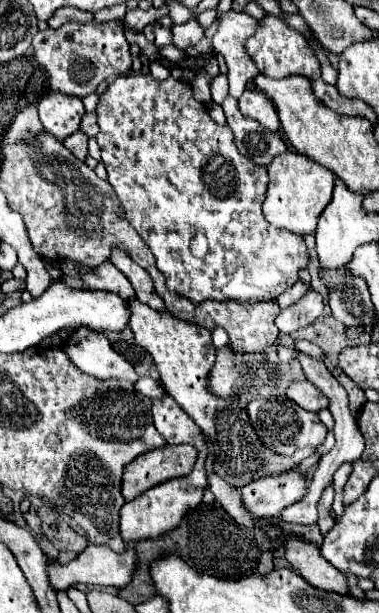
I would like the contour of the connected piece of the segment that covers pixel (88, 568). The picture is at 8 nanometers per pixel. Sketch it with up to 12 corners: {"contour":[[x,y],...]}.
{"contour":[[88,545],[76,559],[48,565],[52,589],[126,587],[136,569],[132,547],[116,553]]}

